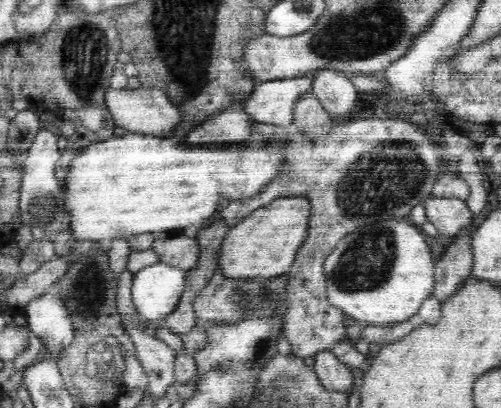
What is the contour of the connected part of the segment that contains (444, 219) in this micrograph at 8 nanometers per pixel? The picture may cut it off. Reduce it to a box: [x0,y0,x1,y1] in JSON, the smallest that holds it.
[424,197,474,236]

